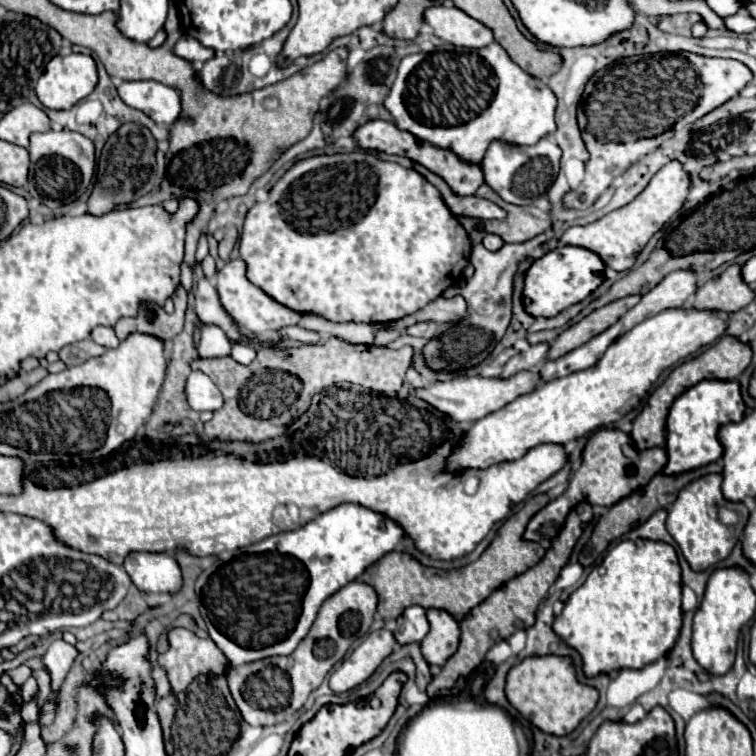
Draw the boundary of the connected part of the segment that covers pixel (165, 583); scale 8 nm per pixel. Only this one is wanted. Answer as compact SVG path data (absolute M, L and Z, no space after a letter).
M130 552L124 568L140 592L178 592L182 574L176 560L166 552Z

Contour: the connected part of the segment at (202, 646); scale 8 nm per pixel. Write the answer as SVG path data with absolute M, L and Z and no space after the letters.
M172 628L168 632L168 642L170 642L170 650L160 654L160 664L166 668L174 692L184 690L200 674L222 674L228 670L226 656L214 644L212 638L198 638L194 632L186 628Z

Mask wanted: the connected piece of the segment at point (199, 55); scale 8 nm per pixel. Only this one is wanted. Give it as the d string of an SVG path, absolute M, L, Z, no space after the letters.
M182 36L174 48L174 54L178 54L180 58L188 60L188 62L206 62L214 56L212 48L202 46L196 38L192 36Z

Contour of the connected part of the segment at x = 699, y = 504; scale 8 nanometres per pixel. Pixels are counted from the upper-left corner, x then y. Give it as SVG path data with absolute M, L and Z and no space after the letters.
M706 474L688 486L684 486L668 510L666 530L680 546L686 562L692 570L708 570L710 566L726 560L742 536L742 530L748 522L748 508L742 502L730 502L722 496L720 490L722 476Z

